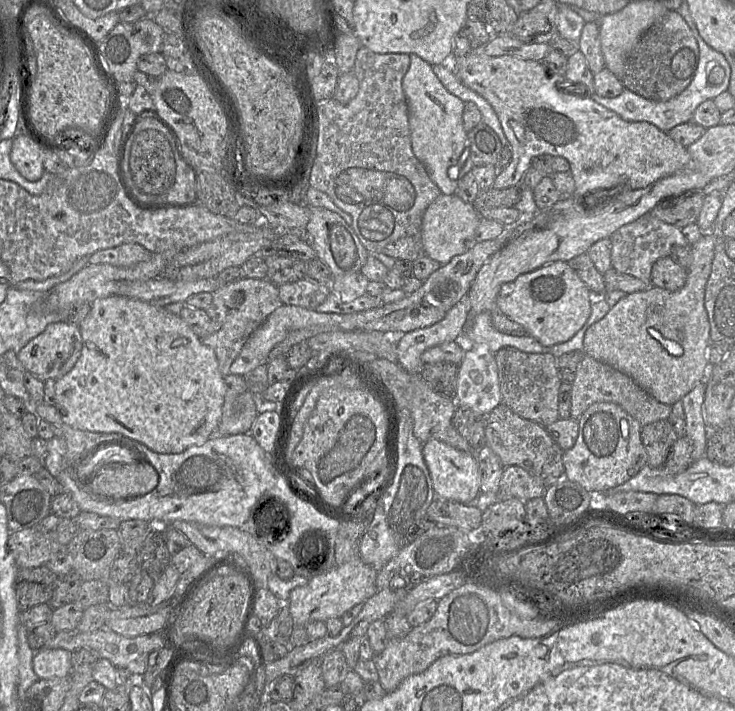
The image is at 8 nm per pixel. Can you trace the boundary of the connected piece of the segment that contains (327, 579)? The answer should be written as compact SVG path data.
M359 549L359 558L355 558L355 560L351 560L340 566L336 565L328 571L314 576L306 585L294 588L287 601L287 606L294 624L298 625L298 627L306 627L306 625L314 621L326 622L330 618L341 618L350 608L356 604L364 603L367 599L377 593L377 574L378 570L376 568L364 563L361 560Z

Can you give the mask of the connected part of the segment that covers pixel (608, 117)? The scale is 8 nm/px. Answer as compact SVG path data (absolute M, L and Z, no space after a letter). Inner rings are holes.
M471 49L468 53L462 56L453 56L451 60L446 63L450 64L452 70L458 77L458 79L467 87L478 93L484 99L488 101L488 103L492 106L497 117L500 121L503 132L512 148L512 159L509 164L500 169L497 173L497 176L493 182L493 188L495 189L505 189L508 187L520 187L523 183L524 176L527 170L531 167L531 161L534 157L539 155L551 155L553 157L559 156L565 158L570 164L570 172L573 176L575 182L575 191L572 196L576 198L584 198L581 203L588 202L589 197L585 196L587 193L592 191L612 191L613 185L616 185L617 182L624 181L624 187L622 187L622 192L627 192L636 189L642 189L655 181L674 174L676 172L684 169L687 164L690 162L691 157L686 147L681 145L680 143L673 140L668 133L661 131L655 125L649 122L629 122L623 120L619 115L615 112L608 110L602 105L595 102L589 95L574 95L566 92L565 84L570 84L565 80L563 75L557 75L555 73L549 72L547 68L543 65L541 61L534 60L524 60L519 57L514 56L487 56L482 54L477 54Z

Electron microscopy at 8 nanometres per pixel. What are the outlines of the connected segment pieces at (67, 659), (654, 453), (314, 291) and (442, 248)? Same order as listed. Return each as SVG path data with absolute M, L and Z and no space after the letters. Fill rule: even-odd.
M64 649L34 650L32 665L39 679L68 677L72 671L71 655Z
M659 420L642 426L641 440L647 452L647 464L663 466L671 445L677 439L668 420Z
M306 277L296 282L284 283L278 286L278 290L283 304L310 310L315 310L331 292L330 284L322 284Z
M456 194L438 196L426 209L420 228L423 253L446 265L451 258L466 252L474 243L474 234L481 217L471 203L464 202Z

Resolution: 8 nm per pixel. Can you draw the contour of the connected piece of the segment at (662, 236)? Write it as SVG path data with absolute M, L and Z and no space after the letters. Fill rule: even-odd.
M645 214L637 220L622 226L610 237L612 242L611 265L616 271L631 275L642 281L650 281L653 264L662 257L669 256L673 246L689 247L681 228L668 224L650 214Z

